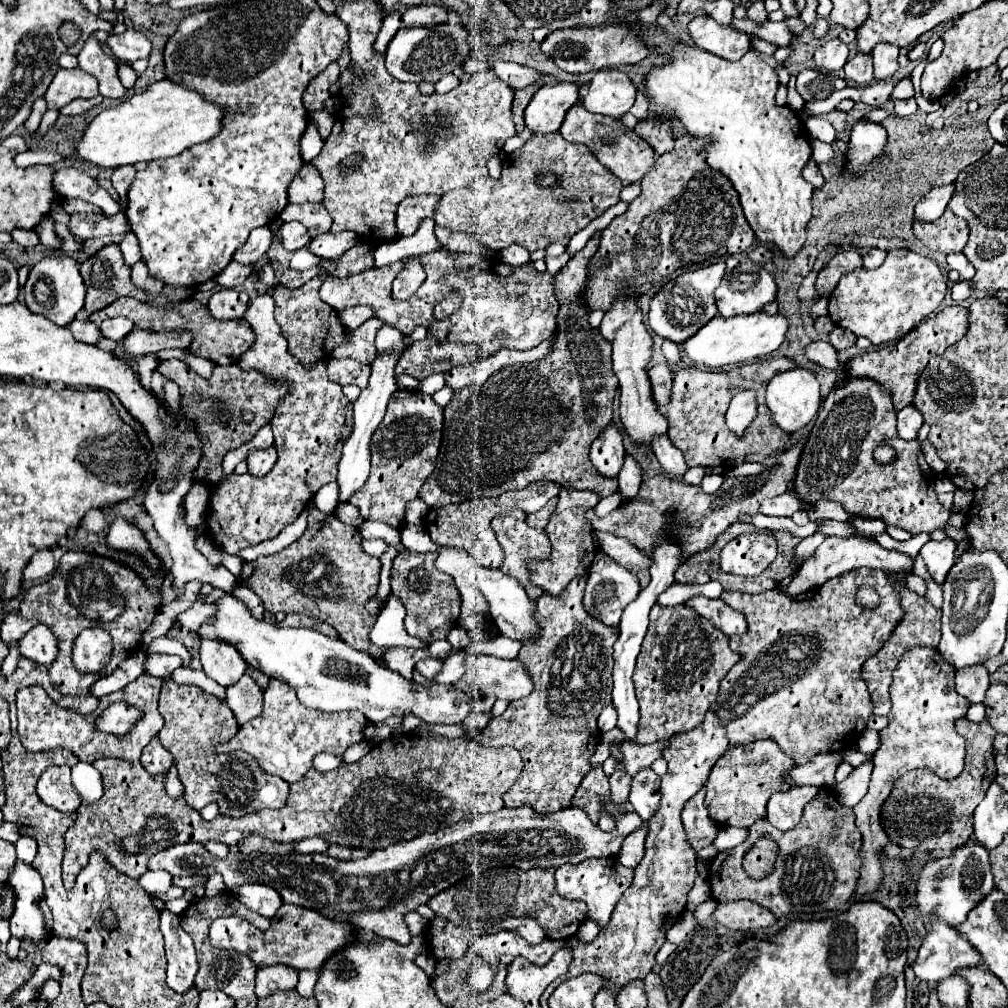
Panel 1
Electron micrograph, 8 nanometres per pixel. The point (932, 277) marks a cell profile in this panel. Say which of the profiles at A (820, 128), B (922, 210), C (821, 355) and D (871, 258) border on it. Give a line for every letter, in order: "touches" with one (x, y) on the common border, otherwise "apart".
A: apart
B: apart
C: apart
D: touches (875, 267)

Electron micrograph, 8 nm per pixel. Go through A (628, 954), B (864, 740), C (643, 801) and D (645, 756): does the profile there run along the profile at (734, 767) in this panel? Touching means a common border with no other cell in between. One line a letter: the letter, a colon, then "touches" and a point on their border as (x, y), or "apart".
A: touches (748, 744)
B: apart
C: apart
D: apart

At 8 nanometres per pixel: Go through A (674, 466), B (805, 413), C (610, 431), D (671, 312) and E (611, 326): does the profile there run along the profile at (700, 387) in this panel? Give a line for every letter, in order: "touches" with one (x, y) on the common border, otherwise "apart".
A: touches (677, 448)
B: touches (768, 406)
C: apart
D: apart
E: touches (664, 417)

